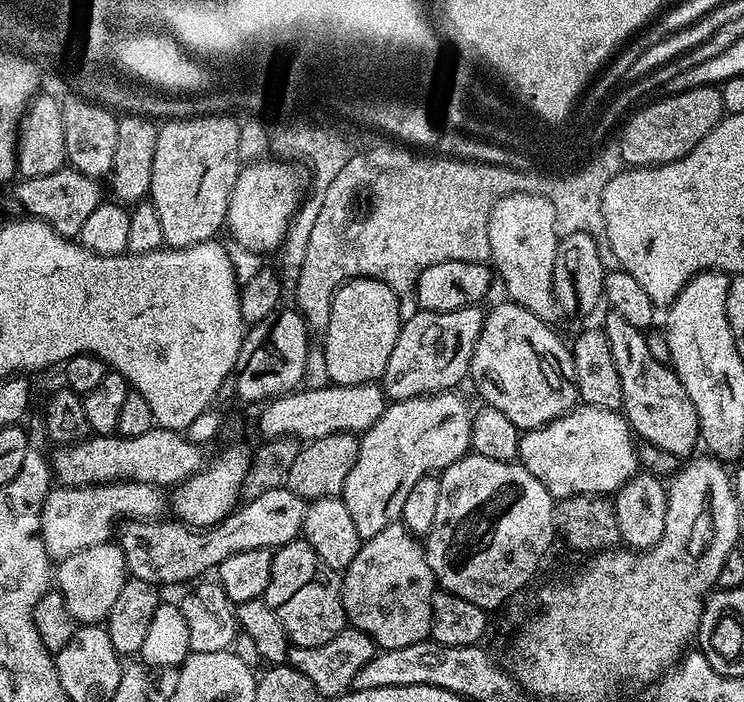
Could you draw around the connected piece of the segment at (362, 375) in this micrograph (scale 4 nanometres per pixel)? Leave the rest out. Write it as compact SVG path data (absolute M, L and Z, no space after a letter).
M369 276L345 280L332 295L330 322L322 334L329 381L342 386L383 381L401 323L400 300L386 282Z

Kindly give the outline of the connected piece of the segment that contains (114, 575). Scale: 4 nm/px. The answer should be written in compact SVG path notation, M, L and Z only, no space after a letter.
M116 542L78 550L78 554L70 554L70 558L59 561L54 572L55 587L62 594L62 598L66 598L66 607L70 609L70 614L80 626L103 625L127 579L129 574L126 558Z

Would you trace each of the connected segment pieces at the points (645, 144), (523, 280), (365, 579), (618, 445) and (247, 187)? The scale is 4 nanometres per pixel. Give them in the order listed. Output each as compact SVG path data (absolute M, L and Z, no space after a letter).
M716 86L688 88L684 92L673 92L661 97L661 100L656 100L645 108L637 107L623 121L618 141L625 165L656 168L659 164L674 162L694 150L694 146L698 146L698 142L702 142L702 138L706 138L706 134L710 134L710 130L714 130L717 122L726 115L722 106L722 94Z
M509 191L490 210L490 260L498 273L499 283L501 280L508 291L507 299L549 322L556 322L562 316L554 298L554 262L558 247L556 230L554 206L545 195L535 191Z
M401 522L386 526L382 534L374 534L374 538L363 541L358 554L354 554L354 562L350 562L350 566L343 569L340 582L347 623L362 630L380 650L414 646L414 642L422 642L431 637L432 595L437 588L430 562L424 553L424 544Z
M580 402L566 415L549 424L527 429L520 438L518 460L527 472L542 482L542 486L546 486L553 501L559 502L571 496L608 496L615 494L630 477L637 475L638 444L623 411L611 412Z
M261 158L245 163L241 167L238 178L234 182L232 197L228 199L227 231L232 231L235 243L241 248L247 248L249 252L265 254L275 253L280 248L292 217L300 208L302 193L300 194L300 176L291 163L277 158Z

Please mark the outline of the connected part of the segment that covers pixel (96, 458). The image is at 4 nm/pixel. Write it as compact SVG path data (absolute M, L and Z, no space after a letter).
M153 426L146 430L146 434L137 436L92 434L86 440L57 447L55 451L50 456L52 474L65 488L84 488L87 484L115 484L125 480L157 486L175 486L201 472L206 463L205 445L188 441L175 428L159 426Z

